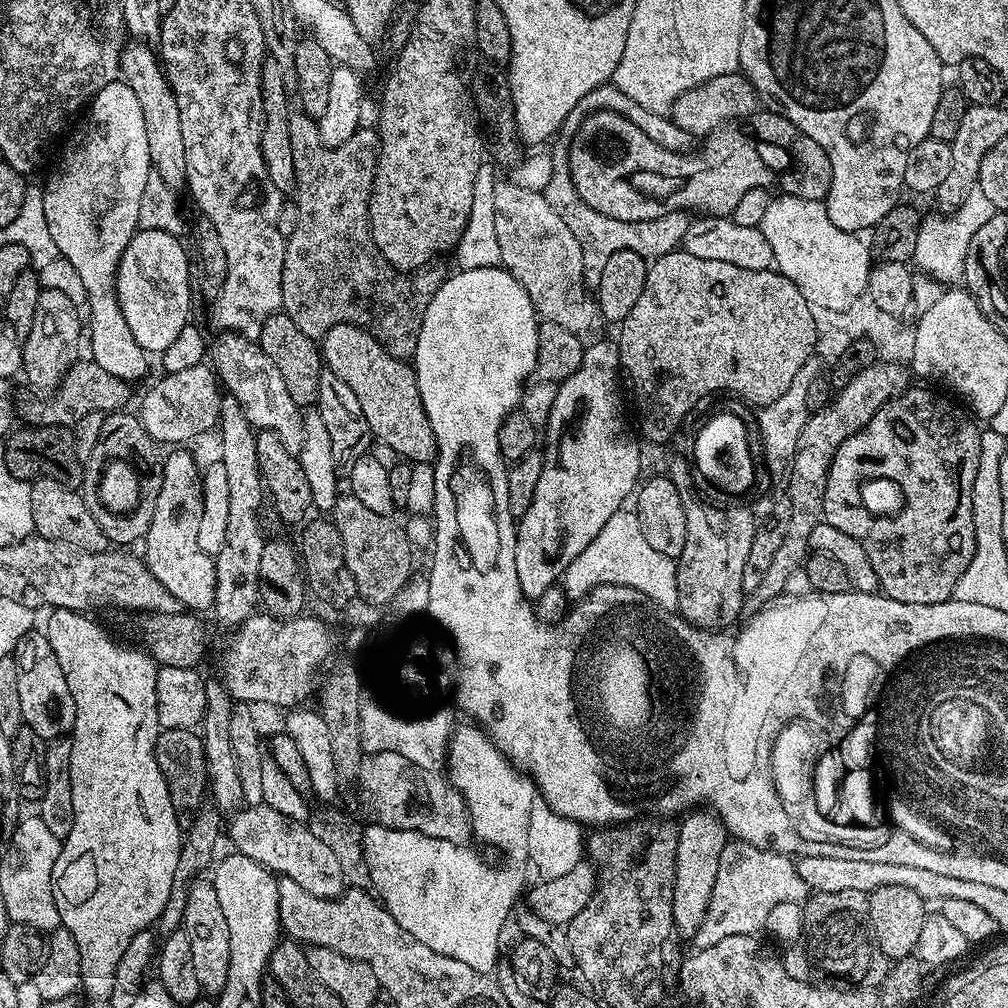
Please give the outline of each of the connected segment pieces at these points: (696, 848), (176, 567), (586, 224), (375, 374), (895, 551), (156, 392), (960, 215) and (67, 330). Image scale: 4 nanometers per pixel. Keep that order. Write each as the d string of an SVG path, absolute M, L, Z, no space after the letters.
M693 810L678 824L678 854L674 862L674 918L675 931L695 937L702 926L702 918L710 904L714 878L718 878L718 858L730 842L728 827L711 810Z
M172 450L165 455L162 490L158 494L158 502L154 506L154 518L150 522L146 537L146 545L148 544L146 563L154 578L158 578L158 582L162 582L162 586L168 592L174 593L178 599L185 601L189 609L211 609L216 603L216 561L198 546L198 518L204 478L201 465L196 465L195 458L184 451L188 450Z
M564 162L553 163L552 177L547 188L543 189L543 194L550 202L550 206L554 206L554 210L560 214L562 222L570 226L574 238L578 238L578 246L582 246L584 283L588 286L599 284L602 266L606 266L610 254L618 254L618 250L634 250L634 254L644 257L648 262L656 260L662 254L677 251L683 245L684 235L690 223L689 213L686 212L671 212L662 218L646 222L622 222L612 220L606 214L598 214L598 210L582 202L578 190L572 187L568 166Z
M339 324L322 337L322 364L354 390L354 398L358 398L358 406L362 406L362 414L366 414L376 440L394 446L397 457L412 464L435 461L436 439L420 401L415 367L408 360L394 358L366 330L353 324Z
M909 387L901 396L884 403L858 434L838 446L828 471L823 523L838 526L838 530L862 542L862 550L866 550L866 558L870 558L878 574L880 592L903 604L951 600L962 570L974 558L970 494L974 490L974 474L978 474L981 429L963 410L928 388Z
M207 363L161 375L161 380L140 400L138 415L146 434L161 446L184 446L187 440L217 427L222 384Z
M973 190L964 199L962 206L958 206L953 212L935 214L936 216L925 215L920 222L918 242L915 243L912 256L915 267L944 286L955 285L963 277L966 250L970 250L974 234L982 230L986 222L990 222L993 211L990 198L986 198L986 194L978 190Z
M44 288L34 309L30 334L26 334L22 342L22 376L40 391L37 393L48 394L55 390L76 363L81 355L80 328L82 332L82 312L77 304L70 302L70 298L58 290Z

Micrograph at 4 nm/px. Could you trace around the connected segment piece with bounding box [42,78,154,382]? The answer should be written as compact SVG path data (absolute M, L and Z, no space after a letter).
M120 78L102 86L92 103L87 105L86 112L89 112L89 116L76 129L71 129L72 137L65 142L64 153L56 169L49 174L48 181L43 181L42 206L46 210L46 226L50 226L54 246L58 246L61 257L70 262L78 278L82 278L82 286L88 295L86 328L92 331L91 359L102 366L102 370L114 374L114 378L135 382L147 374L150 356L142 346L138 346L138 342L134 342L134 334L130 334L130 326L126 326L126 318L122 318L116 297L116 268L130 238L138 231L142 193L146 191L146 178L150 178L154 171L150 162L150 145L146 139L146 121L142 118L142 105L134 90L130 90L130 86Z

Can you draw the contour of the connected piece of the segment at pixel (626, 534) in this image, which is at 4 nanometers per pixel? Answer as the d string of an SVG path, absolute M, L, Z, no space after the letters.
M623 508L610 518L598 537L570 562L560 579L566 595L572 600L585 599L593 588L599 585L624 585L654 602L663 611L677 609L677 568L676 560L654 550L642 533L635 511Z

